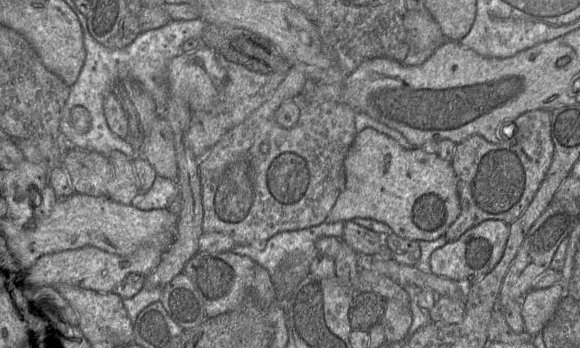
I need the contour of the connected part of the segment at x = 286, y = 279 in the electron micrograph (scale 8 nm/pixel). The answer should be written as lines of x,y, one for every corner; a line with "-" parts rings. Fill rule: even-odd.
324,221
319,225
306,229
277,233
260,245
236,245
230,251
250,257
254,262
269,272
276,288
276,299
274,303
282,303
286,309
286,301
291,293
301,280
309,274
309,265
318,253
316,249
317,240
321,237
336,237
341,239
342,234
343,222
-
286,262
293,263
294,265
288,270
282,271
282,266

